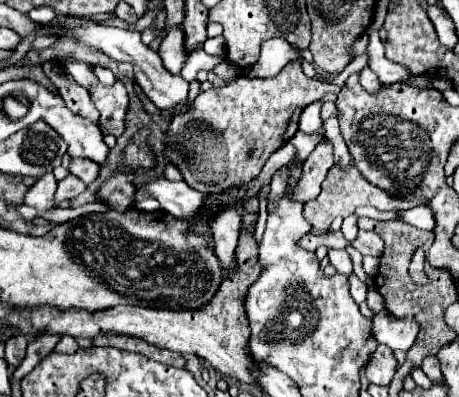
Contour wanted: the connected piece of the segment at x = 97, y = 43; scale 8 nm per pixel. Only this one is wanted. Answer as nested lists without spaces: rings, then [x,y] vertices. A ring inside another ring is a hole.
[[[68,18],[62,24],[70,26],[70,30],[64,36],[70,36],[70,38],[74,38],[74,40],[90,46],[90,48],[102,50],[104,54],[108,54],[116,62],[130,62],[134,66],[134,74],[136,74],[136,80],[138,80],[140,88],[146,92],[146,96],[152,100],[152,104],[156,108],[166,110],[172,116],[178,116],[178,114],[184,114],[184,112],[192,110],[192,106],[188,102],[190,84],[180,74],[170,74],[164,68],[162,58],[158,56],[158,52],[154,52],[154,50],[150,50],[148,46],[142,44],[138,32],[120,30],[120,28],[108,28],[108,26],[100,26],[94,20],[80,20],[80,18]]]

